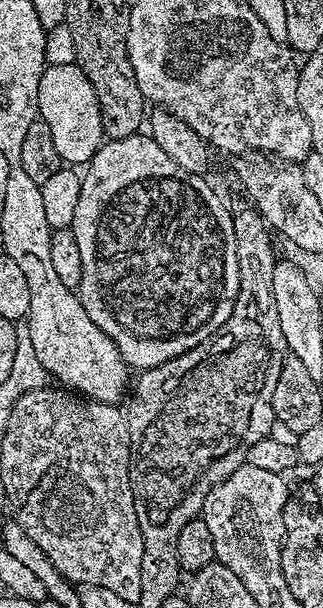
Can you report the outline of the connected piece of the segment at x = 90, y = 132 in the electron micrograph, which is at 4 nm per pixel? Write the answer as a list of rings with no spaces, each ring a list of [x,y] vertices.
[[[52,64],[45,68],[44,74],[40,76],[37,111],[38,117],[50,127],[55,150],[59,151],[61,160],[68,165],[86,165],[104,143],[105,137],[95,91],[77,64]]]

